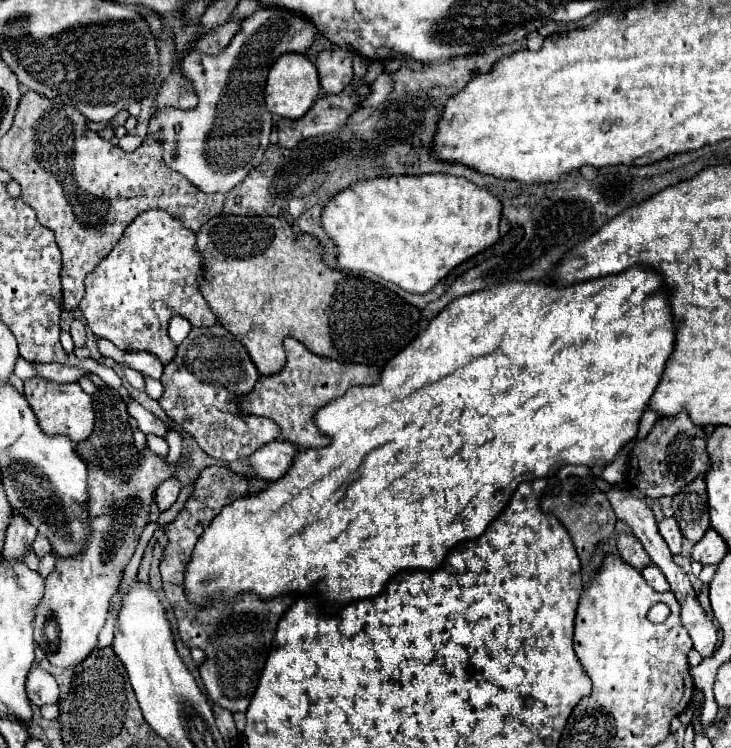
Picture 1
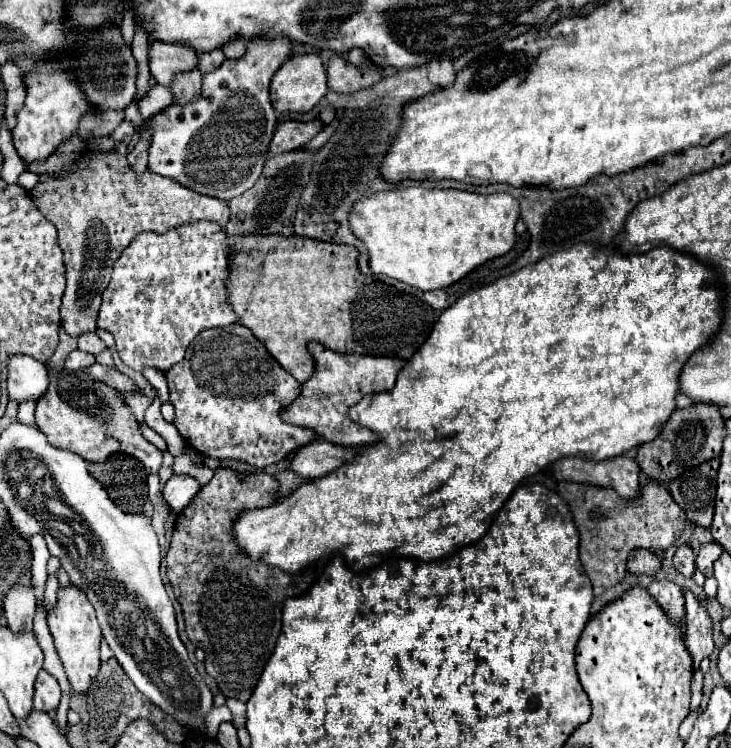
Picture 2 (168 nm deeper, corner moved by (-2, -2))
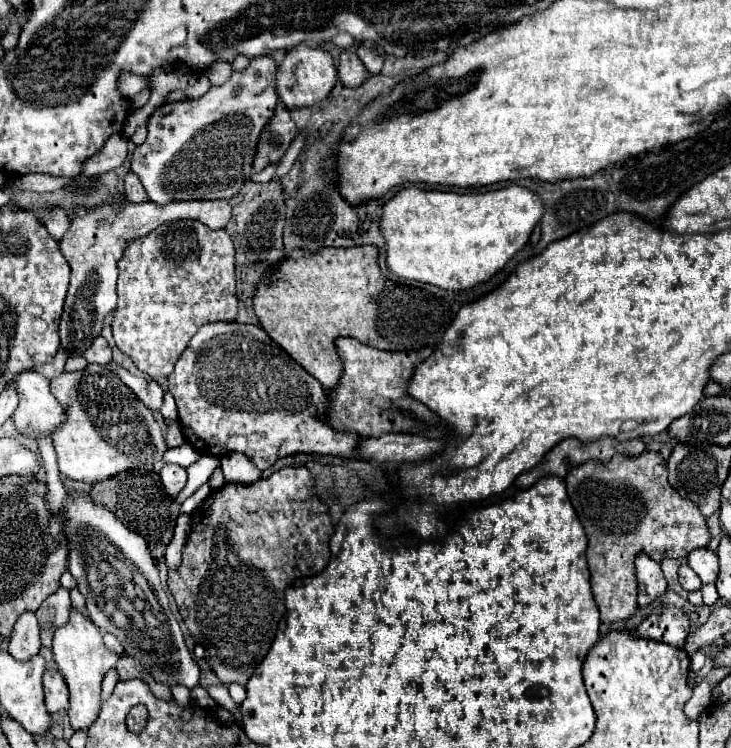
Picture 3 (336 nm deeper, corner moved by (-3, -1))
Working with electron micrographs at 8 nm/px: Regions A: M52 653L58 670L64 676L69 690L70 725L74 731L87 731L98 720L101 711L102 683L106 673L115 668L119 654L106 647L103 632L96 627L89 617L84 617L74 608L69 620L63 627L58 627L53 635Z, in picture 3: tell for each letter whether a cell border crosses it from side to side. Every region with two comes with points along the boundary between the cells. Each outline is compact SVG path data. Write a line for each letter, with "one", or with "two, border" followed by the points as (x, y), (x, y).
A: one

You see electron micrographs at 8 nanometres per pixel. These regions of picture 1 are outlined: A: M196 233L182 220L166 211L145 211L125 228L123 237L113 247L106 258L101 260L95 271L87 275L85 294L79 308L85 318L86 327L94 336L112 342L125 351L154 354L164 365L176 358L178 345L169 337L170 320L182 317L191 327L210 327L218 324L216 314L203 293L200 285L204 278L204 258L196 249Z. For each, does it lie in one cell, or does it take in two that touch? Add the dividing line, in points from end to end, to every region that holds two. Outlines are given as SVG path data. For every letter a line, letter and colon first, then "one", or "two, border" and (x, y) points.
A: one

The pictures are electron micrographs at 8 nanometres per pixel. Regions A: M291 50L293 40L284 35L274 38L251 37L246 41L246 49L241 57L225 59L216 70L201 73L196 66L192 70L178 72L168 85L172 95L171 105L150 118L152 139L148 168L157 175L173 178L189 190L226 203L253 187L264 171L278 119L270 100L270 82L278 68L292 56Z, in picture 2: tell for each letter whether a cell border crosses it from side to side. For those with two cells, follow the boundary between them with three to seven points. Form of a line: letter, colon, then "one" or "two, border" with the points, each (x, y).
A: two, border (202, 73), (201, 96), (196, 101), (185, 105), (171, 104)

